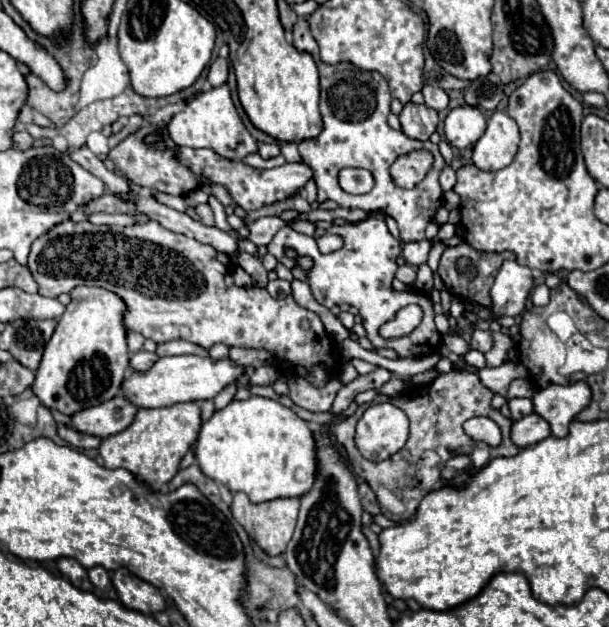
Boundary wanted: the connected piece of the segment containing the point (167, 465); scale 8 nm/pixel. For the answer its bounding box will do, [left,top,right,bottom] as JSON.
[99,402,201,490]

